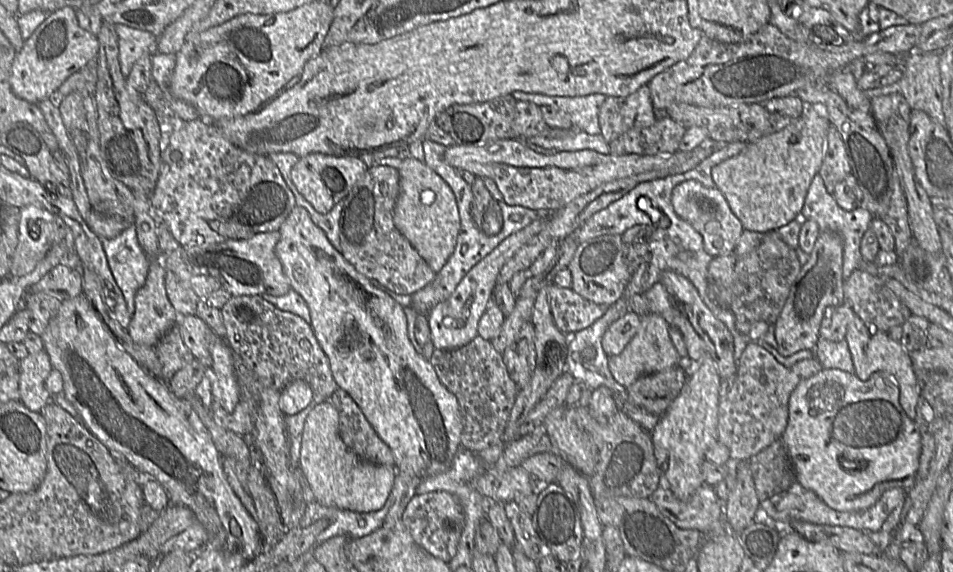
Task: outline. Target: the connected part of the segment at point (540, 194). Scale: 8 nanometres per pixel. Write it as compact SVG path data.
M519 138L498 139L481 145L446 147L444 161L456 170L469 171L492 179L508 205L556 212L561 207L596 187L643 172L673 168L684 163L690 152L677 150L655 155L599 153L591 149L543 154L526 146Z

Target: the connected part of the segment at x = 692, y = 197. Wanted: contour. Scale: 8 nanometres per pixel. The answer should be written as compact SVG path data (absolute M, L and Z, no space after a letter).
M686 180L673 189L671 204L676 215L702 235L704 249L708 254L716 257L733 252L744 227L717 187L709 188L697 180Z

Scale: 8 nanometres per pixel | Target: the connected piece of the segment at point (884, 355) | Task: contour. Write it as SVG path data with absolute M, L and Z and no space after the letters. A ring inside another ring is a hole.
M858 316L847 325L845 341L848 344L854 365L854 374L861 380L868 380L875 373L890 376L899 388L899 402L906 414L915 418L916 406L920 400L921 391L918 375L913 369L910 352L903 349L899 341L891 339L887 332L875 331L869 328Z

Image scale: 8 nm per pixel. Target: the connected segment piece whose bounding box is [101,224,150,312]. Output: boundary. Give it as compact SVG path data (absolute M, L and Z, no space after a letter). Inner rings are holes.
M131 224L115 238L101 238L109 268L119 286L126 310L134 312L135 295L144 285L150 258L137 238L136 227Z

